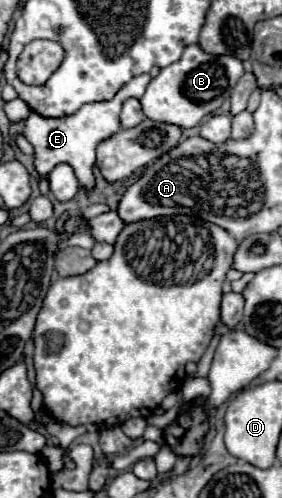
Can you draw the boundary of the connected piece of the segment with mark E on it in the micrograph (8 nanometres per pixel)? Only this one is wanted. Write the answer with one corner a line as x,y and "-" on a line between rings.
148,73
132,77
116,93
116,97
112,101
88,103
88,105
80,107
76,113
66,115
66,117
46,119
46,117
42,117
42,115
38,115
34,111
26,117
26,121
24,121
24,135
26,135
26,139
34,147
34,169
40,175
40,191
42,191
42,195
48,195
48,191
50,191
48,175
52,173
52,169
58,163
68,163
74,169
74,175
76,175
80,187
94,189
96,179
94,179
94,171
92,169
94,169
94,163
96,163
96,147
98,147
98,143
106,141
108,137
112,137
114,133
120,131
120,119
118,119
118,115
120,115
122,103
126,99
130,99
130,97
140,99
144,95
144,89
150,83
150,79
152,77

